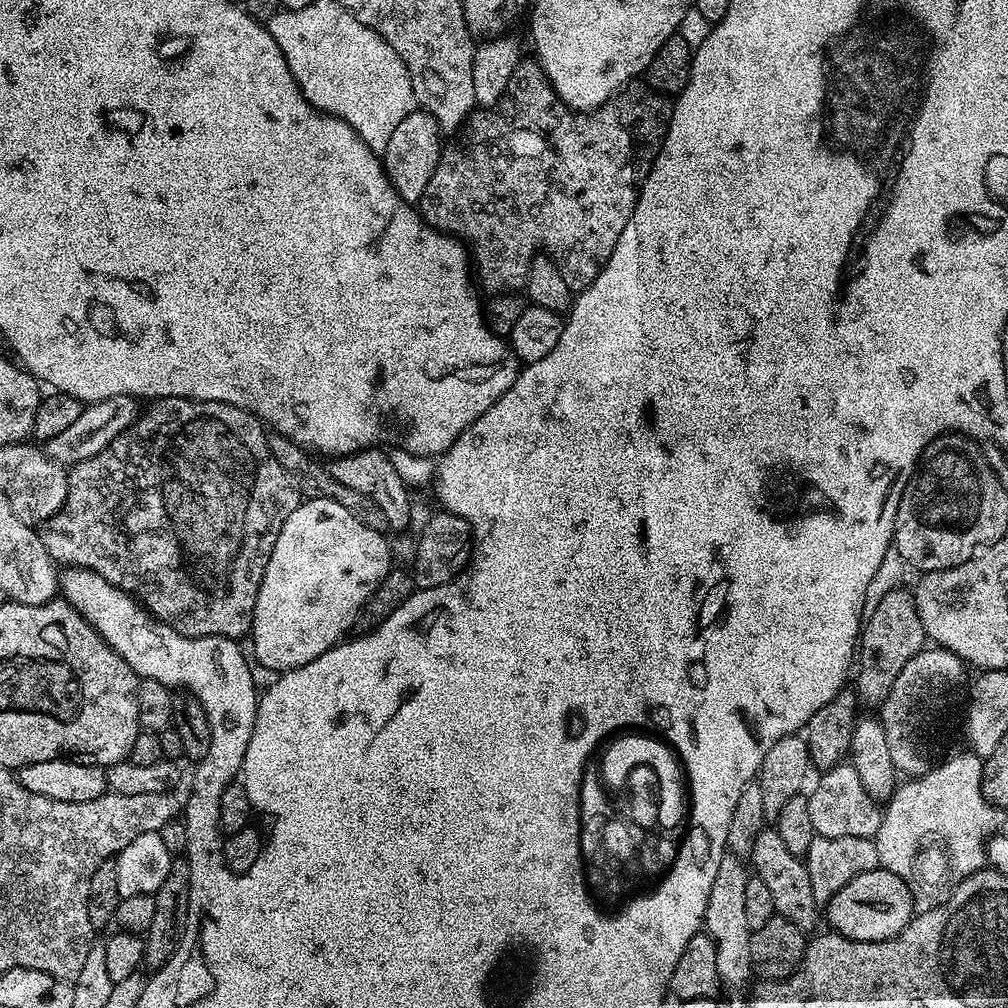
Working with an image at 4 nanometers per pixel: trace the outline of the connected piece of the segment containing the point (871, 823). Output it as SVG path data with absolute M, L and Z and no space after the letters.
M841 762L821 776L824 777L817 782L816 789L807 793L810 818L814 821L816 835L826 838L875 837L884 818L882 804L868 793L866 786L862 786L858 770L854 770L851 763Z

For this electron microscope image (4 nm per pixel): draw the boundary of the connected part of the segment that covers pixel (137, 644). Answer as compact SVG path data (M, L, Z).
M71 566L65 567L63 569L62 575L59 577L59 580L58 580L58 588L59 588L59 591L62 593L63 599L67 600L69 604L74 605L74 607L77 610L79 610L80 613L82 613L82 615L84 616L84 619L88 620L90 622L90 626L94 626L94 630L98 630L98 634L101 636L101 638L103 638L103 640L105 642L107 642L107 644L110 645L110 647L113 650L115 650L115 652L117 654L119 654L119 656L122 659L124 659L124 661L127 662L128 665L130 665L132 667L132 669L136 672L137 676L139 676L143 679L146 679L146 680L153 680L154 682L162 682L163 684L165 684L165 686L167 686L168 688L173 689L173 690L183 690L185 693L187 693L187 695L193 696L194 698L198 698L198 702L202 706L202 710L206 710L206 718L210 722L210 730L212 731L212 745L210 746L210 750L208 751L208 755L205 756L203 760L199 761L199 763L197 763L195 765L196 773L194 773L192 776L192 793L189 794L188 801L186 799L183 801L182 819L184 821L184 825L186 826L186 849L190 850L190 853L192 852L192 856L190 855L191 871L193 873L196 873L196 874L198 874L198 872L221 872L221 873L223 873L225 871L224 856L223 856L224 841L222 839L222 829L220 826L220 803L222 802L222 790L226 790L226 786L230 786L231 784L233 784L234 781L237 779L237 777L239 777L241 775L242 769L245 767L246 761L249 759L249 756L250 756L250 734L254 734L254 722L256 721L256 705L258 703L258 688L257 688L257 692L256 692L256 684L254 681L252 681L252 672L250 669L248 669L249 657L246 655L246 652L245 652L246 657L244 657L243 650L240 649L238 645L236 645L239 643L237 643L237 641L235 639L233 639L233 637L231 637L231 636L183 636L180 632L176 632L174 629L172 629L172 627L170 627L170 625L163 624L162 621L157 620L156 617L153 616L152 613L149 612L148 609L145 608L144 605L141 604L140 601L136 599L136 597L129 596L127 592L124 592L120 588L114 587L110 582L106 582L106 578L102 578L96 572L91 572L91 570L89 570L88 568L74 568Z

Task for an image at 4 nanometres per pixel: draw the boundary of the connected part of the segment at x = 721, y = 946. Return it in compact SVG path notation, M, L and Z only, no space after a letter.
M725 854L722 866L718 866L718 878L710 890L710 902L706 906L702 924L707 935L716 944L716 965L721 981L732 988L740 988L748 979L753 979L750 962L750 938L752 932L746 922L746 882L750 872L745 861L735 854Z

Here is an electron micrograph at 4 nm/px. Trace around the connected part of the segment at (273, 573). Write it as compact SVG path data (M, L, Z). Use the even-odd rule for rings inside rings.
M308 498L301 502L290 514L290 518L286 518L286 522L278 534L278 542L274 542L274 550L270 554L270 562L266 566L266 574L260 583L256 605L252 611L252 627L250 629L253 652L251 652L251 655L254 657L254 660L254 655L256 655L256 660L262 667L269 668L272 674L279 674L294 670L298 666L306 666L306 662L314 662L314 658L326 654L326 650L330 650L334 645L341 643L353 631L353 624L366 601L375 594L376 588L387 578L388 572L391 572L394 568L392 552L388 549L388 538L385 533L358 522L358 518L354 518L354 514L350 514L350 510L346 510L346 506L338 506L338 502L327 498Z

